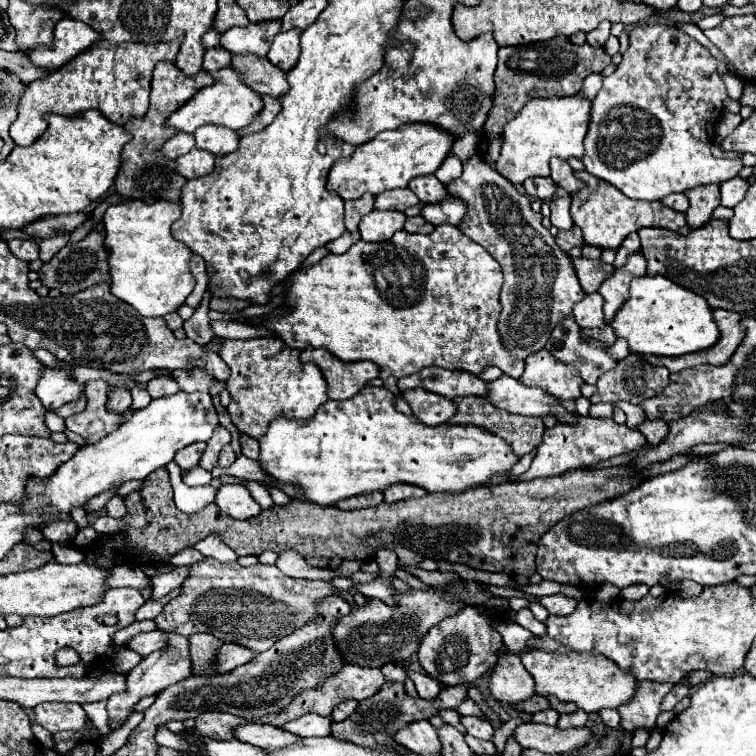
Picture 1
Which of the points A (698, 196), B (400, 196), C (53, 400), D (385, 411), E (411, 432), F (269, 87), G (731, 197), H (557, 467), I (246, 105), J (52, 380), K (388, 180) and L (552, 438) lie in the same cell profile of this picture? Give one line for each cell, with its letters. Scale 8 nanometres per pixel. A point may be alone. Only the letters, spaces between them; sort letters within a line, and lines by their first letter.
A
B
C J
D E
F
G
H L
I
K

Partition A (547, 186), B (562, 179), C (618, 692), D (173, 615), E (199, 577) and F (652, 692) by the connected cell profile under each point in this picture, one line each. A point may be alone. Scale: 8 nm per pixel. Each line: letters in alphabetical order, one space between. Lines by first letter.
A
B
C
D E
F

